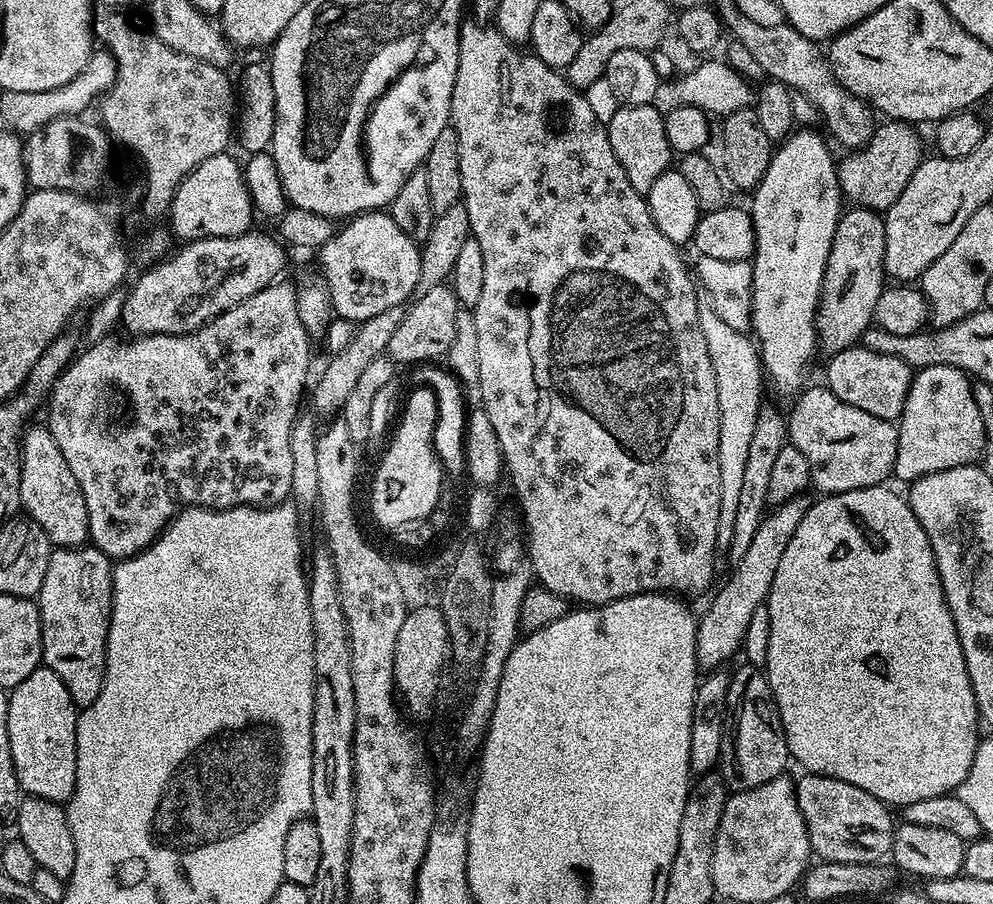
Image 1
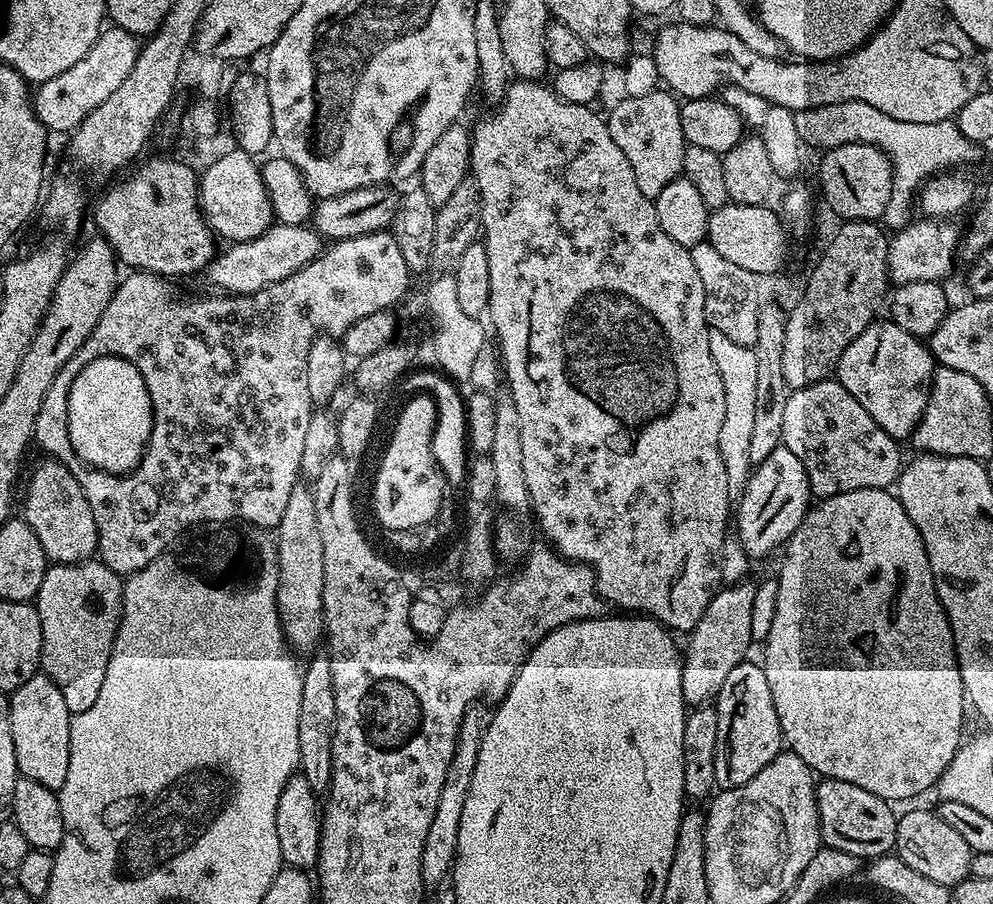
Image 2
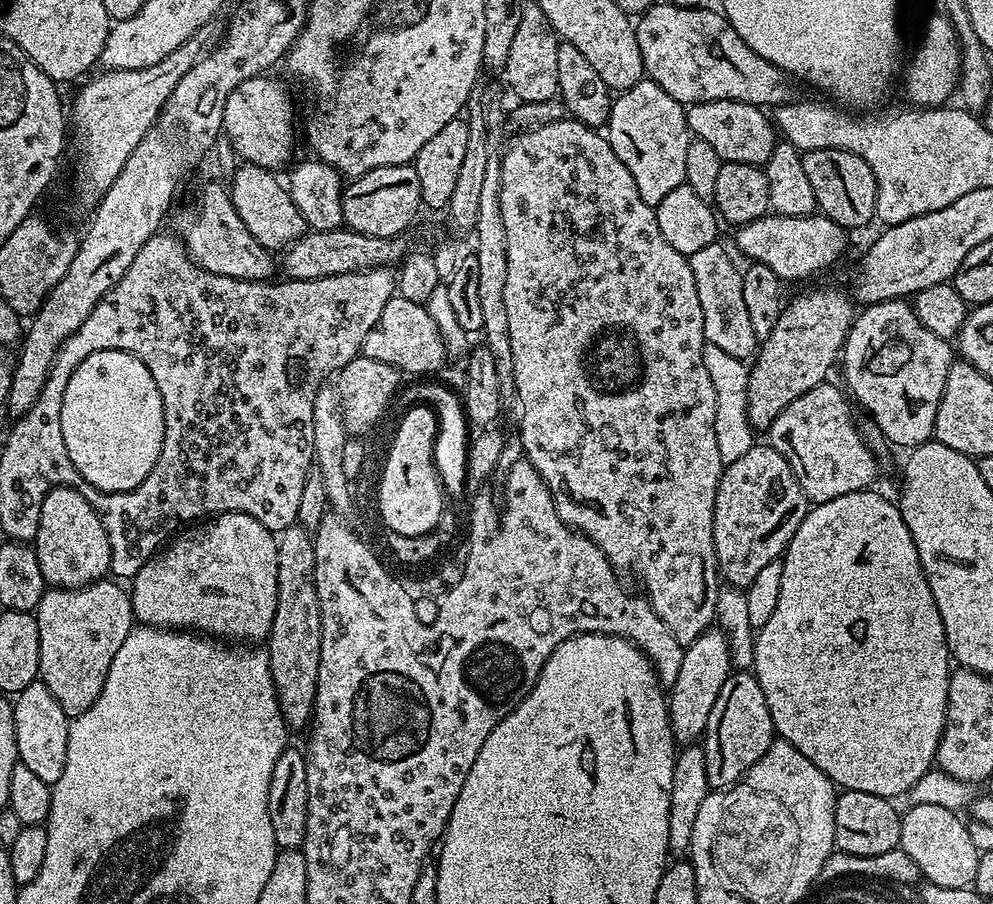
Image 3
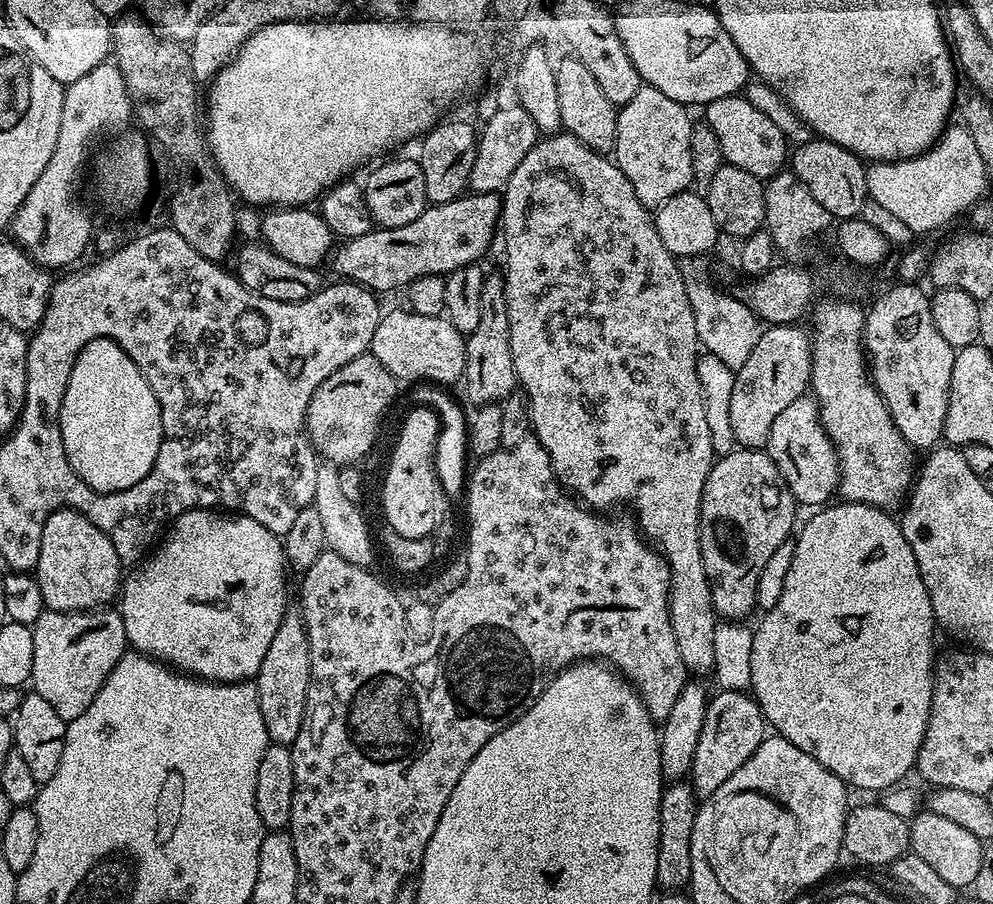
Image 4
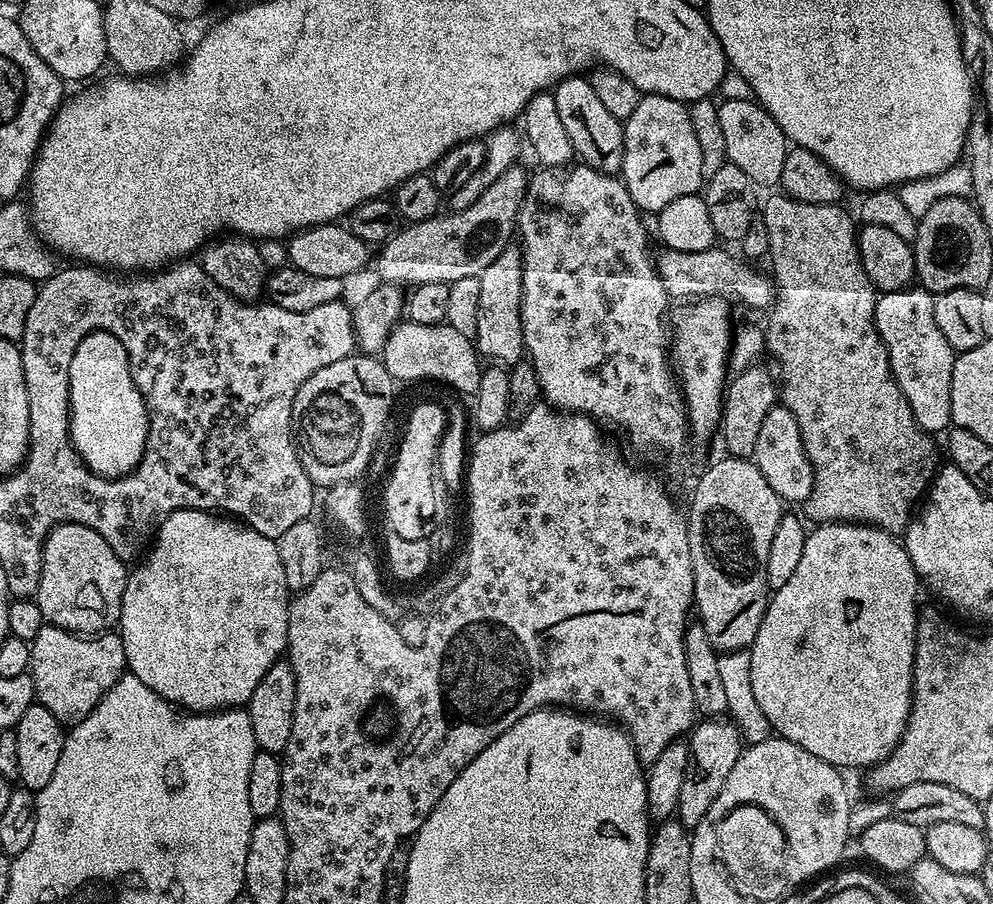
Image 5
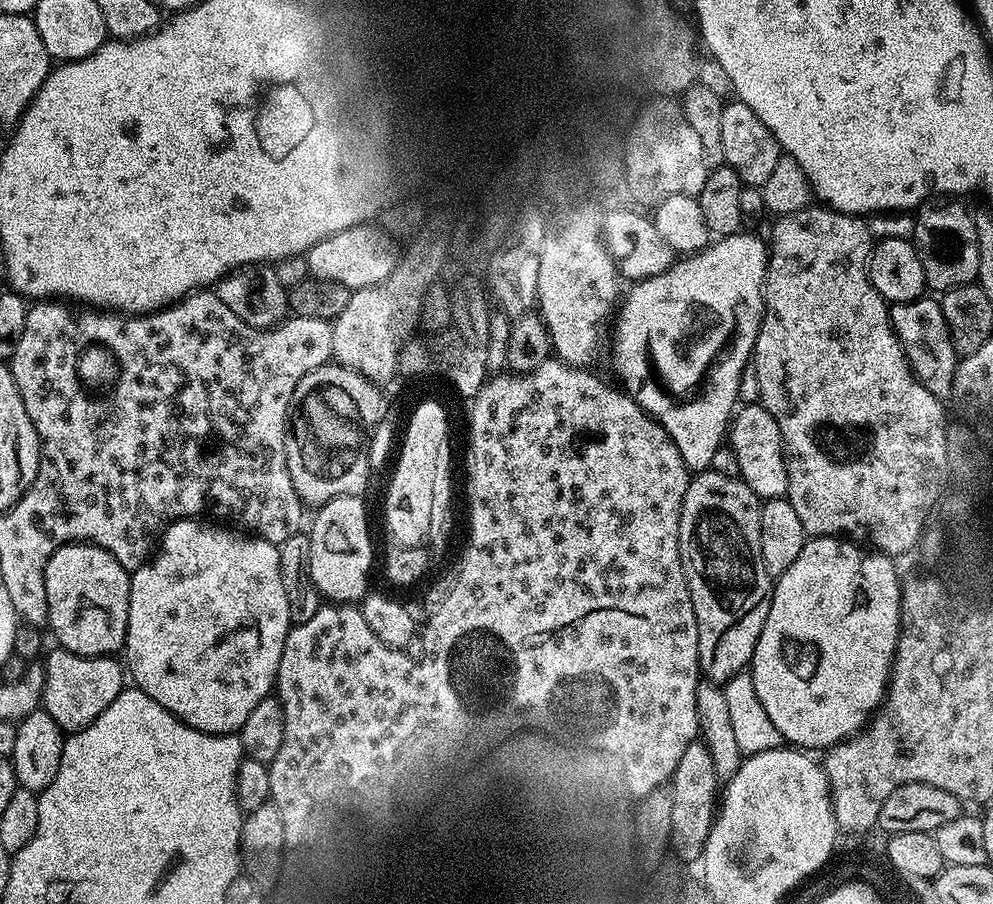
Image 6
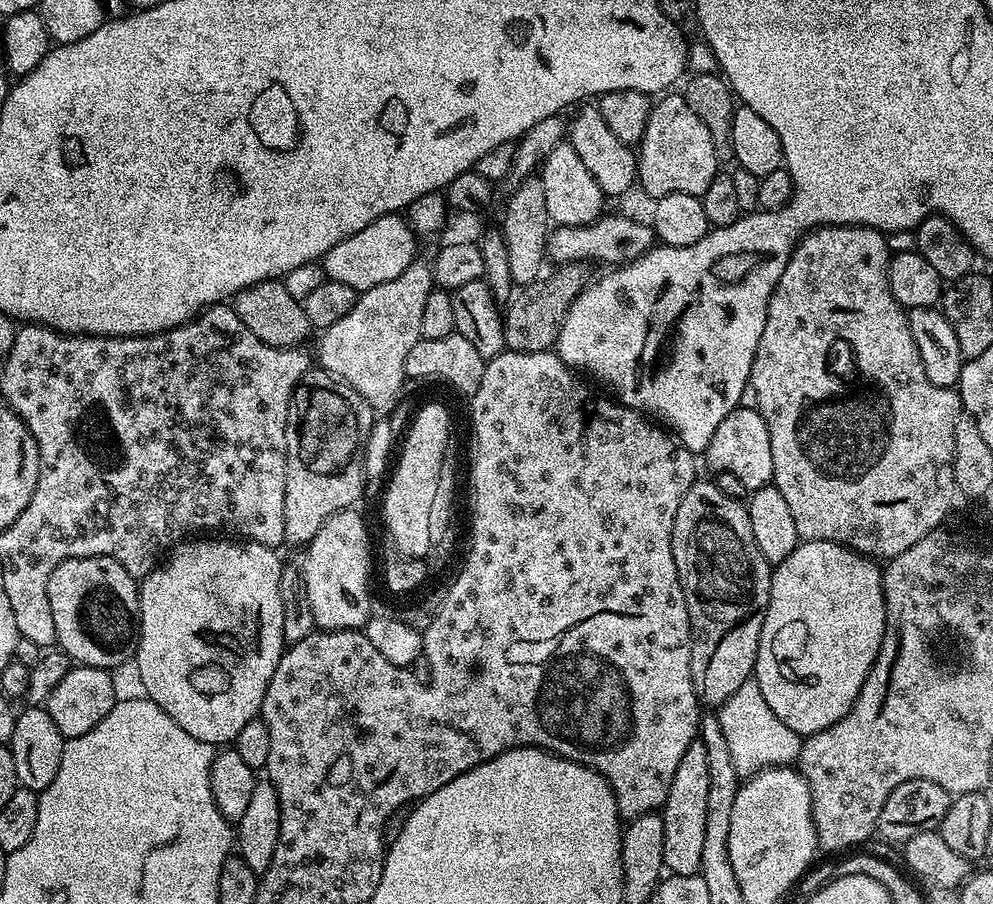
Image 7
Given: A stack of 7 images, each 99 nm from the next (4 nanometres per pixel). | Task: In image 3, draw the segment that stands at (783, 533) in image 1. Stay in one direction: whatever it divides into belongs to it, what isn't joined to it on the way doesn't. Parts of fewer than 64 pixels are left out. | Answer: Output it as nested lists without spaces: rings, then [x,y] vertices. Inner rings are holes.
[[[706,631],[685,647],[678,678],[674,678],[666,696],[672,737],[676,739],[677,745],[694,744],[703,737],[706,722],[710,722],[710,710],[714,710],[714,701],[718,698],[718,690],[722,690],[722,682],[726,682],[732,671],[728,639],[723,632]]]

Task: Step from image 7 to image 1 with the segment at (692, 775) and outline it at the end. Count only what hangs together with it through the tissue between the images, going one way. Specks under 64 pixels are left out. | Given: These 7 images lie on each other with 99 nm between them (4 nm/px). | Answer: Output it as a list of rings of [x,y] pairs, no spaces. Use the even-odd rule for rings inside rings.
[[[743,666],[731,673],[732,681],[728,691],[728,717],[724,723],[724,741],[720,751],[718,771],[732,792],[750,790],[754,786],[762,786],[774,778],[785,775],[787,764],[790,764],[788,743],[784,727],[778,714],[778,706],[774,694],[770,690],[767,675],[759,667]]]

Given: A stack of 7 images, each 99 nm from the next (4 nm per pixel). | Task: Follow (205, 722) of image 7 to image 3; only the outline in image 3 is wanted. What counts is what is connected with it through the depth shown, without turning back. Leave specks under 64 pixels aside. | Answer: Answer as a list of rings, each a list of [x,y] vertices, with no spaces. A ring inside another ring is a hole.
[[[221,512],[205,519],[203,522],[196,522],[191,526],[185,527],[176,539],[173,539],[167,546],[161,547],[160,551],[151,560],[145,562],[142,570],[138,570],[138,574],[132,577],[130,595],[132,598],[133,617],[144,626],[167,628],[169,630],[195,630],[197,633],[207,634],[212,638],[223,638],[228,642],[267,641],[268,631],[274,622],[274,610],[278,606],[278,550],[276,549],[276,536],[273,532],[266,526],[262,526],[262,522],[250,518],[250,514]]]

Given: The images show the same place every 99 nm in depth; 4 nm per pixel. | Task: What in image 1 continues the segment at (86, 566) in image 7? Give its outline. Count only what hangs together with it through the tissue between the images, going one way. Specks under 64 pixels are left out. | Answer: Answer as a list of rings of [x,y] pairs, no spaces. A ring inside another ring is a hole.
[[[33,423],[25,427],[20,446],[20,507],[28,519],[38,522],[46,530],[56,548],[78,548],[89,539],[86,498],[82,498],[82,486],[70,470],[70,462],[62,458],[58,442],[43,424]],[[33,427],[33,428],[32,428]]]

